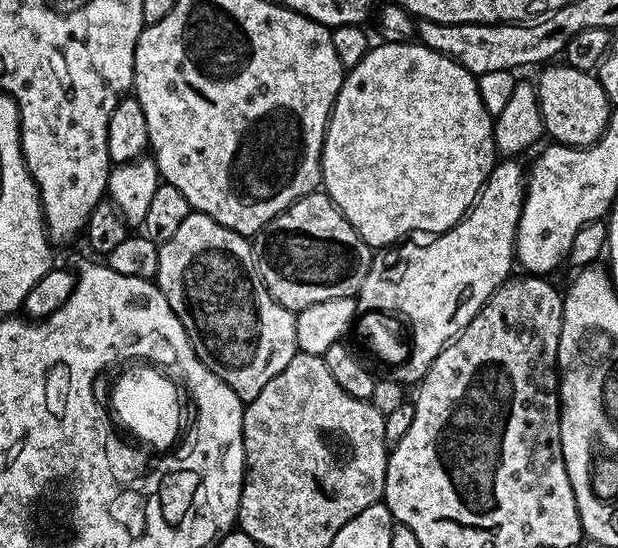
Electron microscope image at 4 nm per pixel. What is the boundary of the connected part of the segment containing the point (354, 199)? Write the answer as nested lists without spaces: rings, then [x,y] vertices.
[[[378,42],[371,47],[370,51],[366,53],[358,65],[349,69],[343,75],[342,85],[336,94],[336,102],[334,108],[330,112],[330,121],[326,127],[326,137],[324,138],[324,146],[322,147],[322,182],[321,187],[332,198],[332,202],[340,210],[340,214],[344,214],[344,218],[348,218],[348,222],[352,222],[352,226],[356,230],[356,234],[360,234],[360,238],[364,238],[364,242],[369,244],[371,249],[382,250],[387,246],[394,246],[399,243],[409,232],[430,232],[426,234],[437,234],[439,232],[447,232],[447,230],[457,224],[467,212],[474,206],[474,201],[478,199],[483,186],[486,185],[486,180],[490,176],[490,172],[494,169],[496,163],[496,153],[494,150],[494,122],[492,117],[488,114],[488,110],[484,106],[484,102],[480,98],[480,90],[478,89],[478,82],[473,72],[469,72],[464,66],[457,64],[450,56],[440,54],[436,50],[426,47],[421,42]]]

